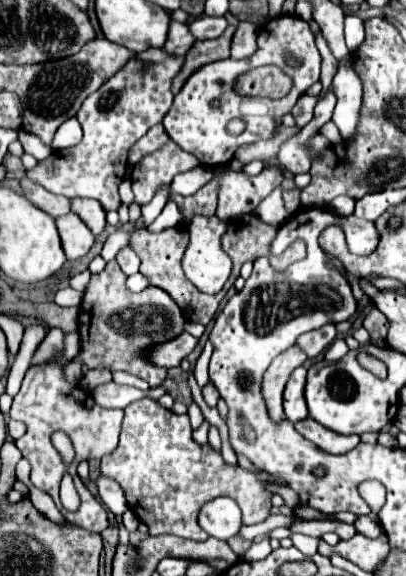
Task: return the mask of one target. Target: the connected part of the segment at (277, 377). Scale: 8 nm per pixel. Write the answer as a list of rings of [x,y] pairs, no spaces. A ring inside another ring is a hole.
[[[295,345],[291,349],[287,349],[283,355],[275,357],[271,367],[267,369],[267,375],[263,377],[263,397],[267,399],[267,407],[269,407],[273,419],[283,417],[281,399],[283,399],[285,383],[287,383],[289,375],[293,373],[293,369],[297,369],[305,361],[307,361],[307,355],[301,351],[301,347]]]

